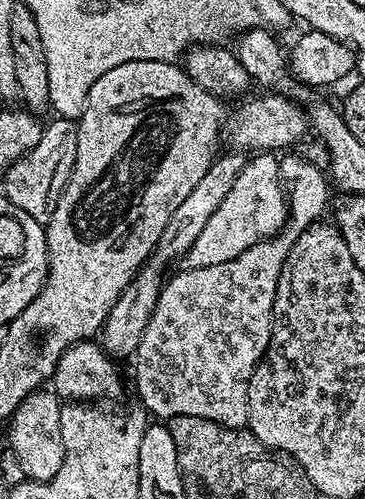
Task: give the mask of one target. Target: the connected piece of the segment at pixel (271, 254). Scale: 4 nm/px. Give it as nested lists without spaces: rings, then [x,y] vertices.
[[[283,155],[278,161],[278,179],[286,194],[288,211],[286,213],[284,226],[279,230],[278,234],[265,240],[258,240],[252,246],[248,246],[248,250],[244,250],[244,254],[236,254],[236,258],[232,258],[226,262],[219,262],[214,266],[204,266],[202,264],[198,268],[186,268],[185,270],[181,270],[182,272],[176,273],[174,277],[171,275],[169,279],[163,283],[160,298],[152,310],[152,318],[144,330],[144,338],[140,338],[140,346],[132,357],[132,363],[134,363],[134,384],[138,387],[139,398],[142,399],[140,404],[151,417],[169,418],[172,416],[195,416],[196,418],[204,418],[205,420],[216,422],[217,424],[223,424],[229,428],[247,427],[248,382],[252,378],[254,368],[262,361],[262,356],[266,353],[266,347],[270,341],[270,317],[274,314],[274,299],[276,298],[276,286],[280,282],[280,270],[284,266],[284,262],[288,258],[288,254],[292,250],[296,238],[300,238],[300,234],[304,234],[304,230],[308,230],[310,224],[321,221],[323,219],[322,211],[325,210],[326,203],[328,203],[327,208],[331,203],[330,188],[332,189],[332,184],[328,179],[327,173],[323,171],[323,169],[322,173],[321,170],[317,168],[318,164],[313,160],[307,160],[305,155],[285,156],[286,155]]]

